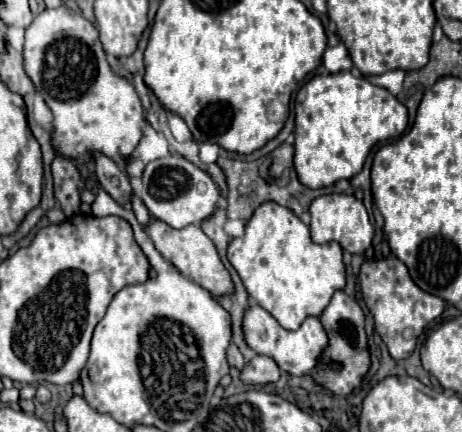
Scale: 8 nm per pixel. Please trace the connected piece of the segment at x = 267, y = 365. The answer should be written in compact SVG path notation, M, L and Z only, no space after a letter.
M256 356L254 360L250 360L240 378L246 382L246 384L270 384L270 382L278 382L280 378L280 368L278 364L268 358L268 356Z

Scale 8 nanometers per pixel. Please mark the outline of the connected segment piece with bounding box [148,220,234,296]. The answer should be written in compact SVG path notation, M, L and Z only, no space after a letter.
M152 220L148 224L148 236L152 238L156 250L170 260L180 274L184 274L186 278L194 280L196 284L204 286L206 290L210 290L212 296L230 296L234 292L234 282L228 274L228 270L224 268L216 246L212 244L212 240L202 232L200 226L186 226L182 230L170 228L168 224L160 222L160 220Z

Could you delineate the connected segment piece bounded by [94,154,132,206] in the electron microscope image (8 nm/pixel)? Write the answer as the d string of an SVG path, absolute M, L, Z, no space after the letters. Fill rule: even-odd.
M102 154L94 156L94 170L104 192L108 192L120 206L128 206L132 200L132 186L126 172L122 172L114 160Z

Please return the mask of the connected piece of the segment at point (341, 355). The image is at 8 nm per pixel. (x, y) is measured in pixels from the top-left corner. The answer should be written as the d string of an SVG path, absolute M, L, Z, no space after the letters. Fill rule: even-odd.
M338 290L332 296L330 304L326 306L326 310L322 312L320 322L326 328L326 334L328 334L330 342L328 342L328 348L320 356L318 366L312 370L312 378L318 384L322 384L328 390L332 390L334 394L346 396L360 384L360 380L364 378L364 374L368 370L366 368L368 366L368 352L366 352L368 338L366 338L366 332L364 332L362 308L358 306L358 302L354 298L350 298L348 294Z

